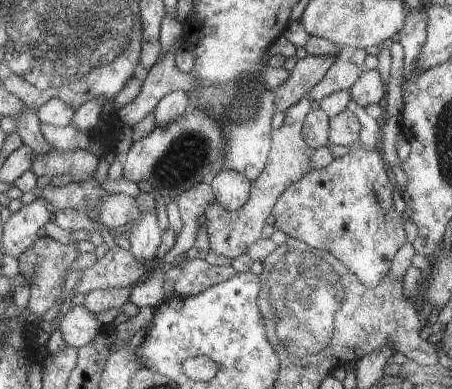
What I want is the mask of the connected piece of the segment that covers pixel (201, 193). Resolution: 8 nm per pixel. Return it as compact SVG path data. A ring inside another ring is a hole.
M200 182L196 187L181 193L174 202L178 203L182 229L177 235L174 247L166 253L164 266L170 266L181 253L186 253L195 245L199 229L200 215L210 204L216 203L211 185Z

